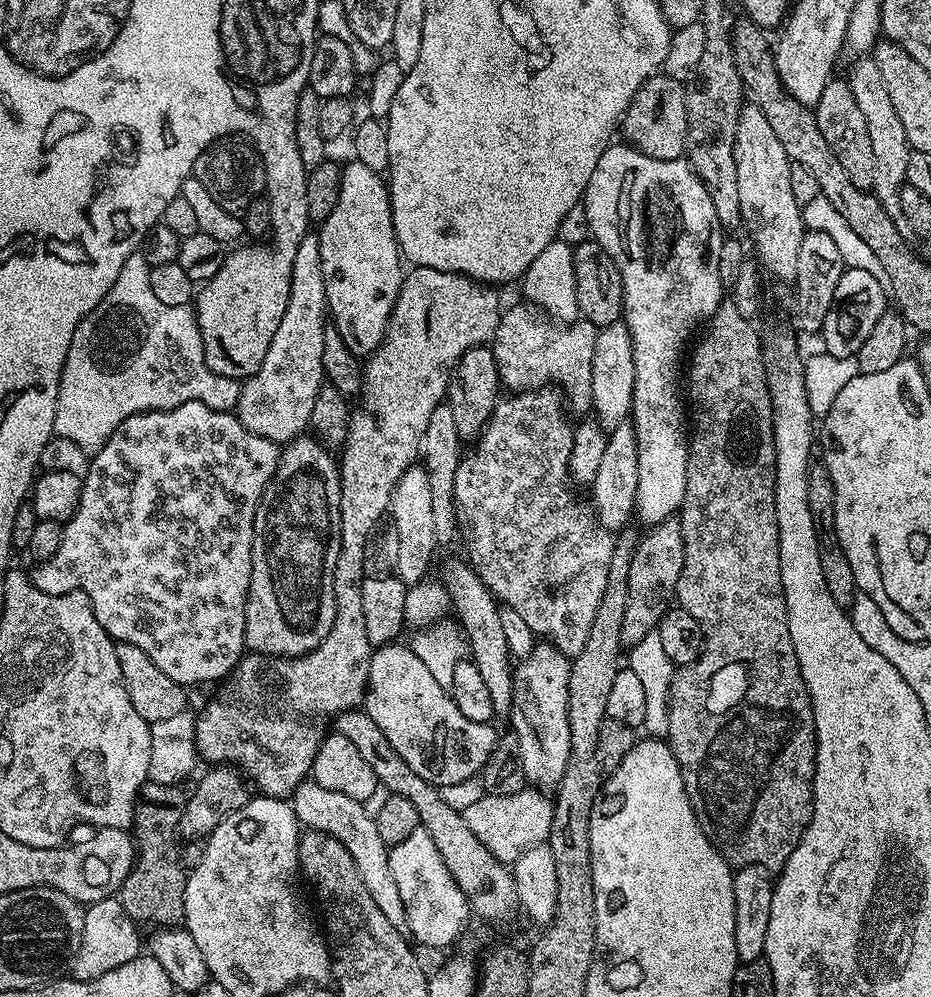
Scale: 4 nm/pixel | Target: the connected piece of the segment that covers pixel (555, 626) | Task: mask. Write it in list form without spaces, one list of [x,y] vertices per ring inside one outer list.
[[[552,386],[505,395],[497,403],[494,414],[488,420],[488,425],[482,429],[475,441],[476,449],[469,456],[468,453],[461,455],[460,465],[454,478],[453,494],[458,507],[459,519],[462,521],[463,527],[468,527],[467,563],[471,564],[480,581],[492,591],[493,596],[507,611],[509,608],[530,631],[537,632],[540,638],[546,638],[547,643],[553,644],[563,656],[571,658],[580,653],[582,646],[586,646],[586,634],[590,634],[594,614],[598,614],[598,602],[602,602],[602,594],[606,590],[606,574],[610,570],[614,536],[605,528],[601,528],[600,523],[596,520],[595,511],[585,501],[584,505],[572,493],[574,484],[568,474],[568,459],[572,454],[574,424],[573,421],[568,421],[567,415],[569,416],[569,413],[566,411],[566,401],[563,395]]]

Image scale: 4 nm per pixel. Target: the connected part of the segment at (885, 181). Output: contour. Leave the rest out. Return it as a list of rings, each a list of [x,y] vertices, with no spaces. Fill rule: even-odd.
[[[860,58],[856,65],[846,73],[850,90],[854,90],[854,99],[866,117],[866,130],[870,134],[870,147],[874,150],[874,182],[871,193],[882,202],[886,214],[893,218],[900,216],[900,191],[906,186],[907,160],[910,145],[906,130],[902,130],[902,121],[894,111],[894,102],[886,91],[886,82],[882,82],[882,73],[871,58]]]

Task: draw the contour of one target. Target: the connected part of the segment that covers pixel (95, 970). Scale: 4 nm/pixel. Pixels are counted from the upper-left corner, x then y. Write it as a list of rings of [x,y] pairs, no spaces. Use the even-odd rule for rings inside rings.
[[[107,896],[87,905],[84,910],[82,926],[82,942],[78,946],[78,954],[72,959],[70,976],[73,980],[93,980],[102,978],[102,974],[110,974],[110,970],[118,970],[118,966],[126,966],[135,956],[141,955],[141,929],[135,920],[122,910],[122,902],[116,896]]]

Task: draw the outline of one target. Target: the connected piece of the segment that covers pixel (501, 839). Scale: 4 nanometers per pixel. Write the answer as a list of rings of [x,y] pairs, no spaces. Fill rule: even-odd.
[[[525,786],[520,792],[515,792],[509,796],[490,796],[485,794],[478,799],[476,808],[482,810],[484,808],[484,832],[482,828],[482,839],[488,848],[496,857],[500,859],[500,863],[505,866],[515,864],[518,857],[528,848],[532,848],[535,844],[547,841],[550,834],[550,826],[552,825],[552,805],[553,801],[548,800],[543,791],[537,790],[532,786]]]

